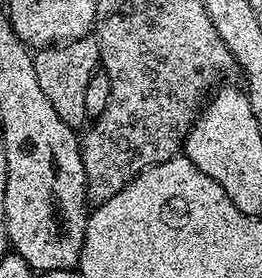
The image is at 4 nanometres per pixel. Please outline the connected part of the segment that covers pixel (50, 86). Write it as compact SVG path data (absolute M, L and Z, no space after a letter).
M89 36L78 38L75 42L40 48L35 51L34 61L38 72L38 84L42 87L42 92L46 92L46 100L54 104L54 112L62 116L67 126L83 127L90 118L86 110L86 88L89 87L92 74L101 65L99 41Z

